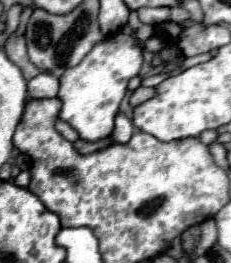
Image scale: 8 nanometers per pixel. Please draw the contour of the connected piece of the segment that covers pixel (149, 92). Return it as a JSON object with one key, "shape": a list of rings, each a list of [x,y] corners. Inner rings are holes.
{"shape":[[[140,86],[136,92],[132,92],[130,104],[136,108],[138,104],[144,104],[146,100],[150,100],[150,98],[154,98],[154,96],[156,96],[156,88],[144,88],[144,86]]]}

